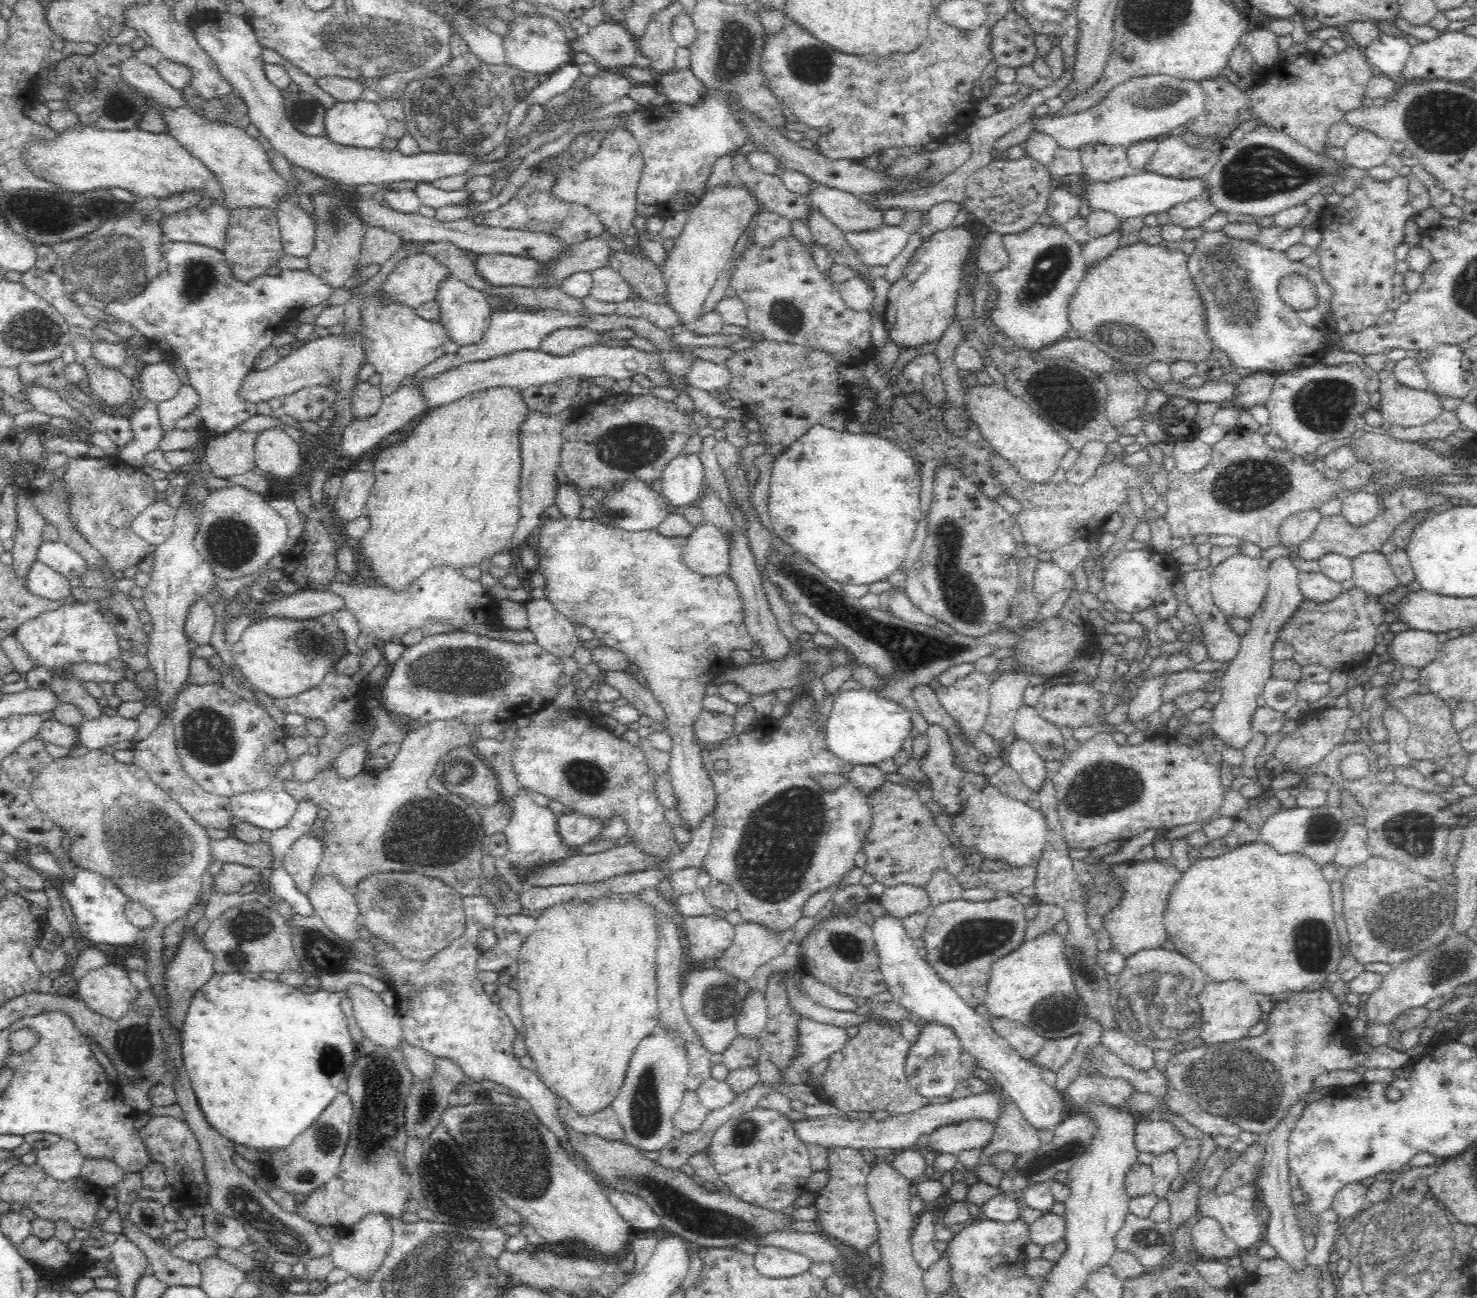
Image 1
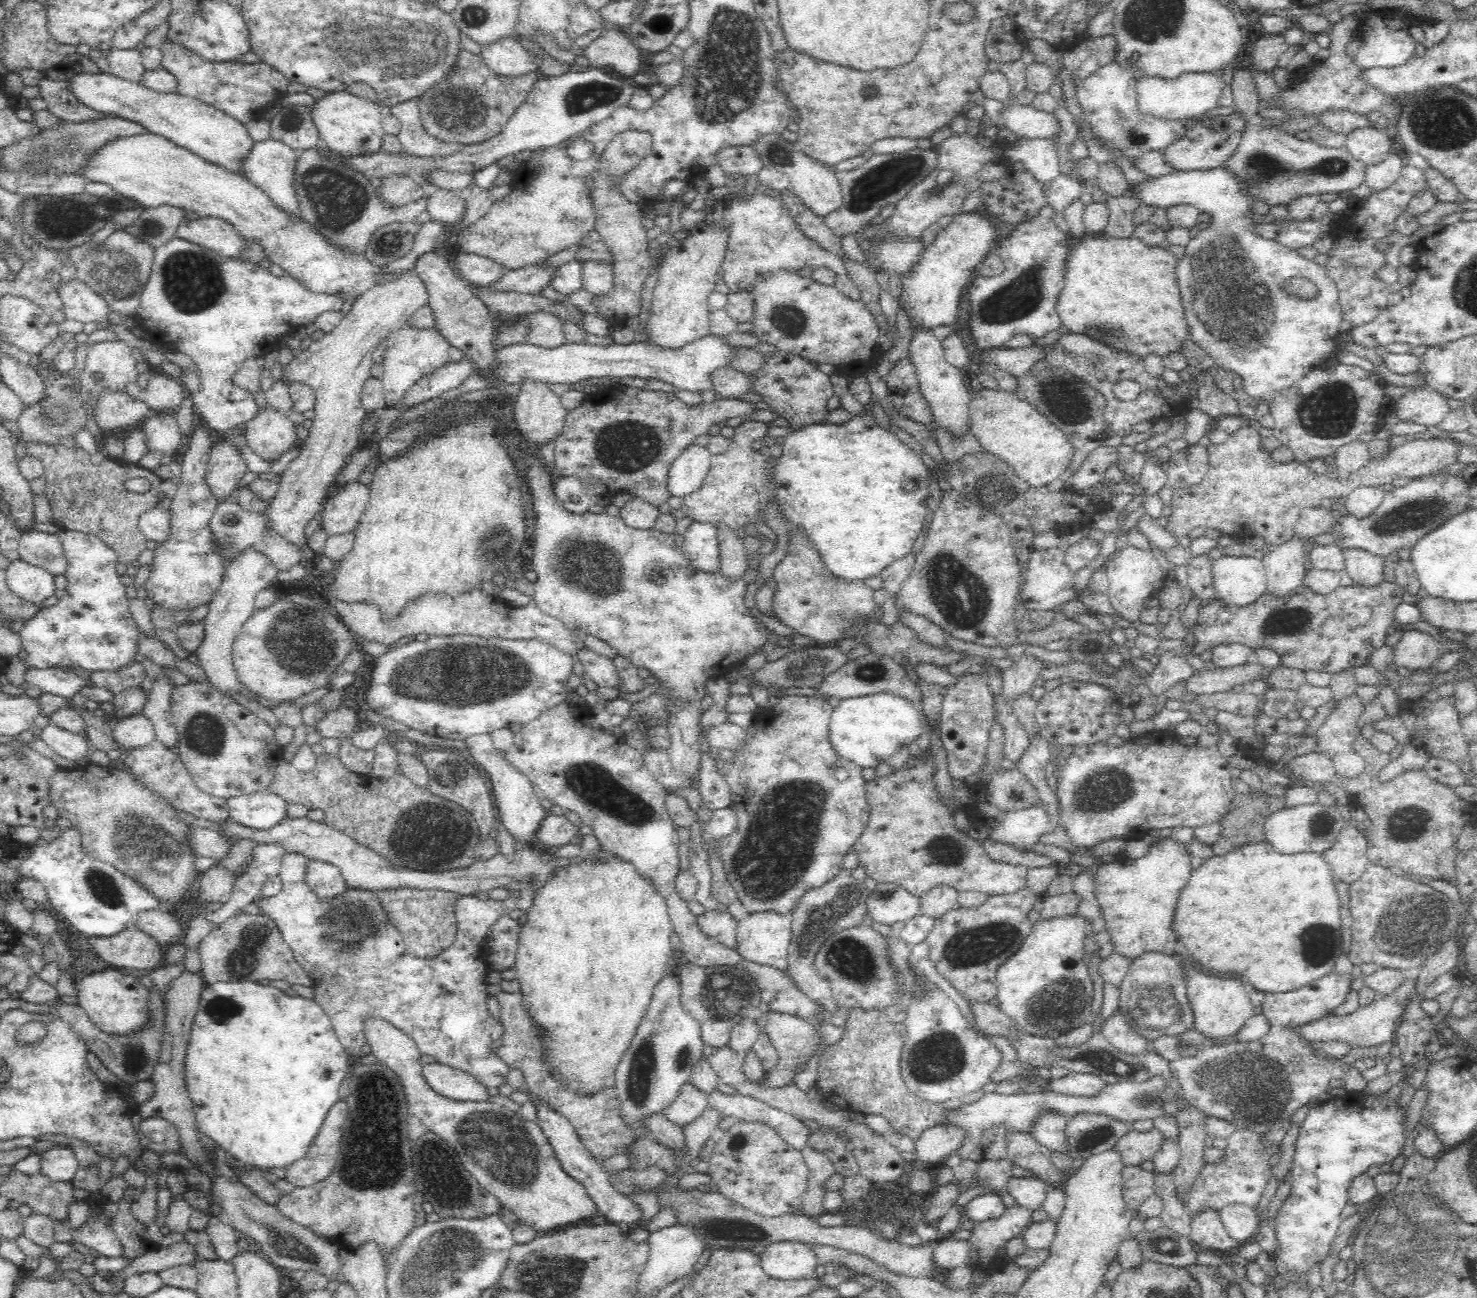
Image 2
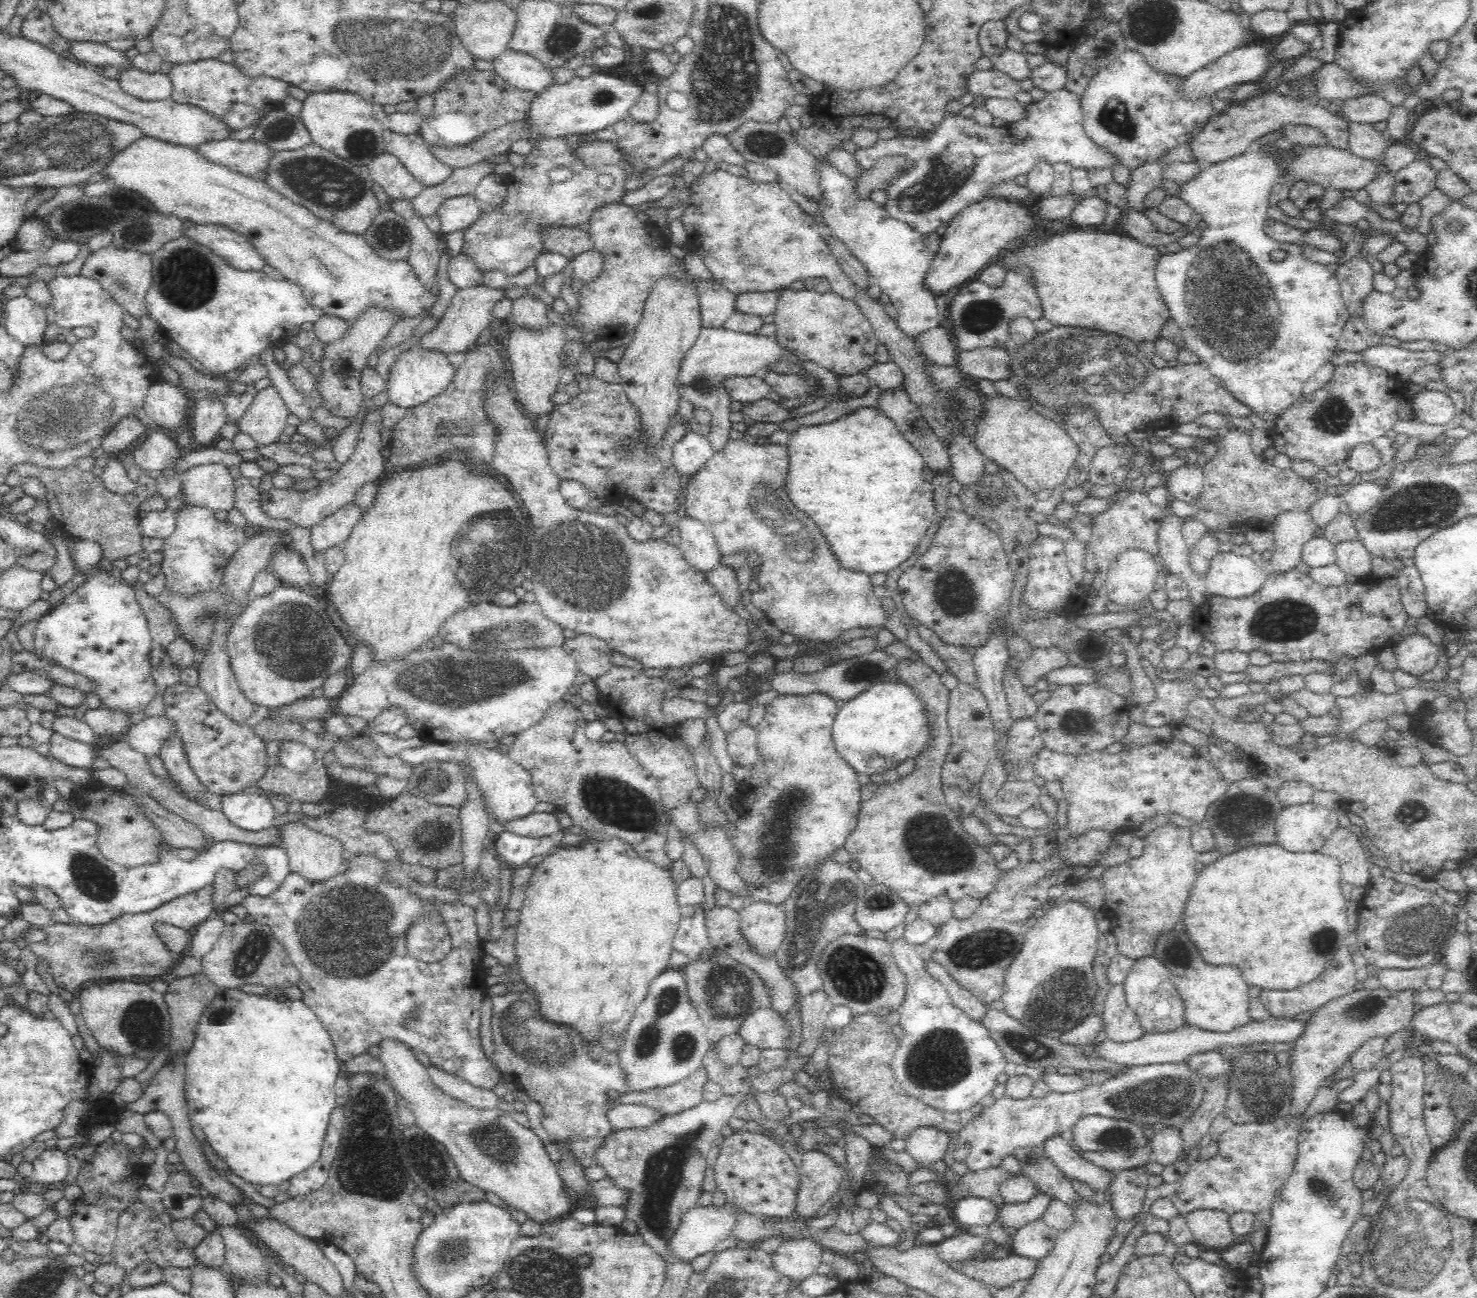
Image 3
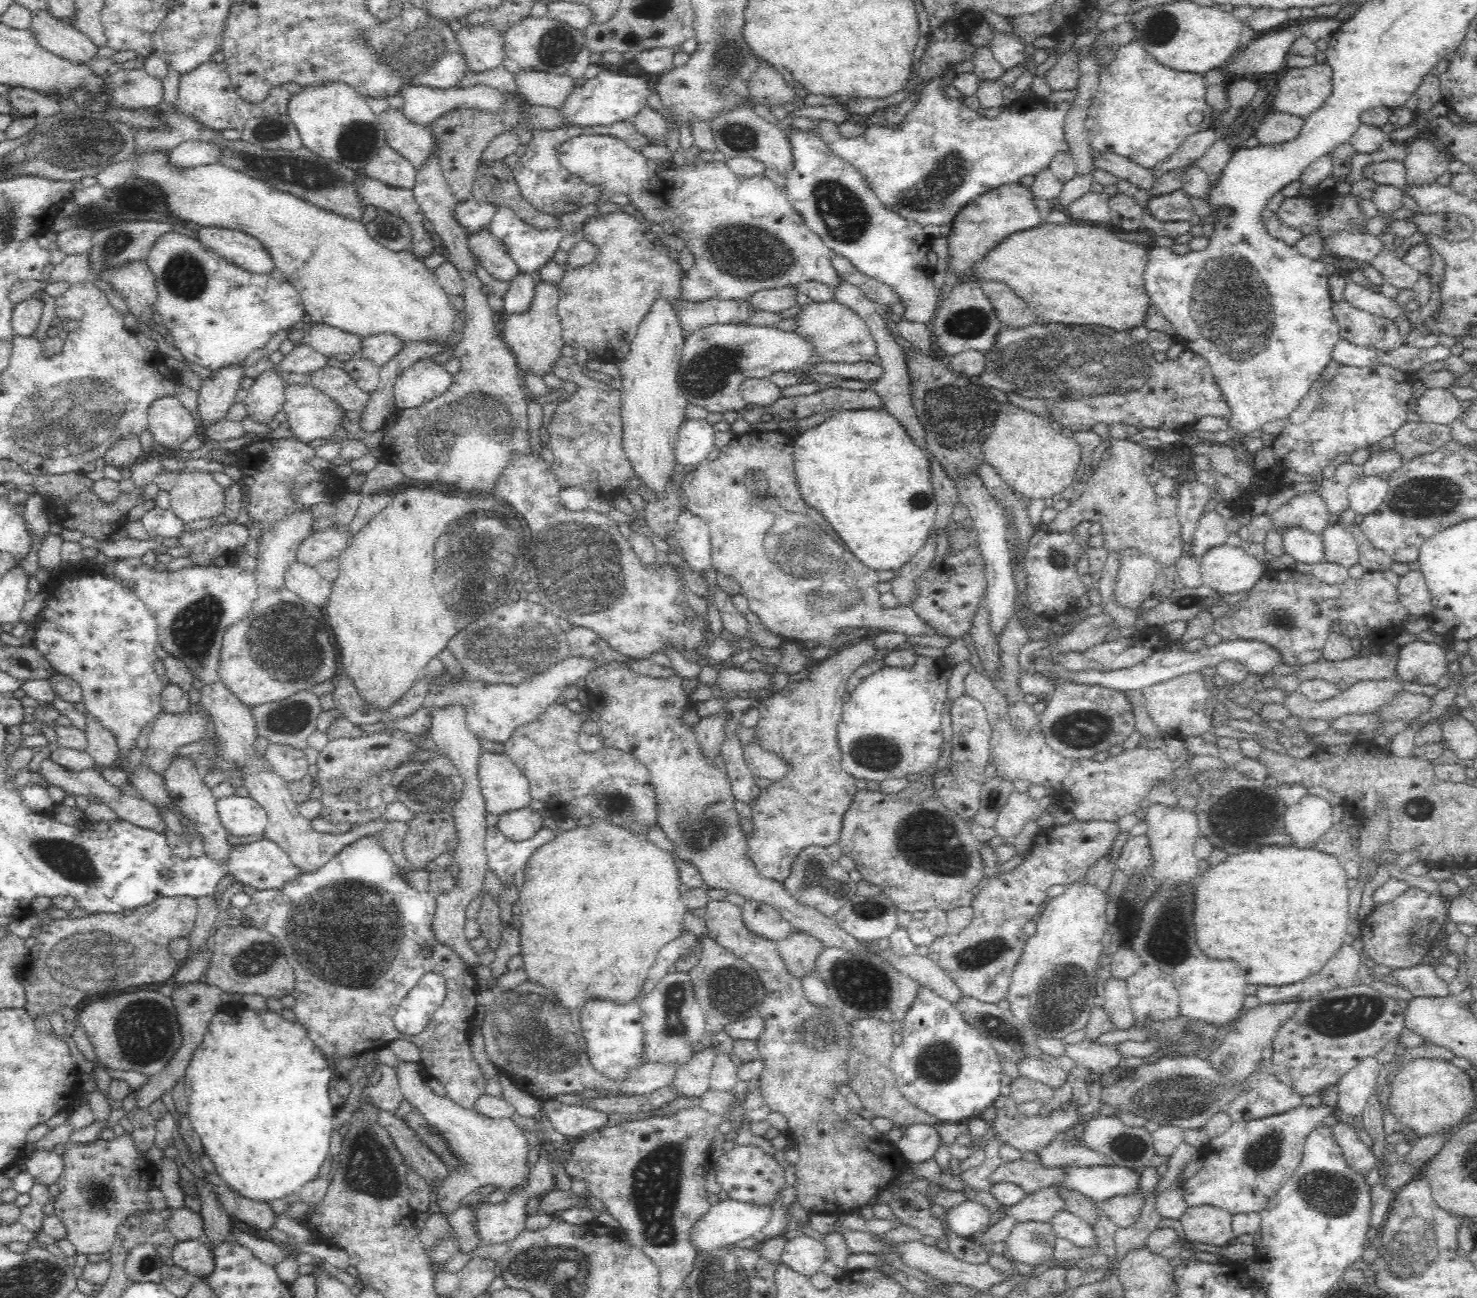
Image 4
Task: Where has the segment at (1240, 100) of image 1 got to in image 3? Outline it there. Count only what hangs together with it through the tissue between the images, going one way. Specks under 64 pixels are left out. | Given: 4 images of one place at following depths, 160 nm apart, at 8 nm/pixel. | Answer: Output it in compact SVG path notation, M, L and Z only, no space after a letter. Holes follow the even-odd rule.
M1367 95L1346 100L1332 100L1338 110L1349 118L1351 122L1373 125L1376 122L1387 120L1392 110L1392 103L1383 96Z

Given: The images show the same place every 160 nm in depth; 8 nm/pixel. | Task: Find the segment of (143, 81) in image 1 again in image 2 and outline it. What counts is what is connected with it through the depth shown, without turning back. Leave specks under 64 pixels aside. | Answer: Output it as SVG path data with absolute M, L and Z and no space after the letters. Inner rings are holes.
M112 49L108 54L109 73L124 78L124 81L142 83L145 80L146 67L141 62L141 52L135 49Z

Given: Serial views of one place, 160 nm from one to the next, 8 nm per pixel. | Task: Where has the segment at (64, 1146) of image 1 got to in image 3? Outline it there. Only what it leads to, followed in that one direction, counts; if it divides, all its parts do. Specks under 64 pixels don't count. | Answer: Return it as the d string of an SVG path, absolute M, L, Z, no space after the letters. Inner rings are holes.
M50 1145L33 1160L33 1171L27 1181L52 1184L66 1180L70 1172L67 1160L65 1152Z

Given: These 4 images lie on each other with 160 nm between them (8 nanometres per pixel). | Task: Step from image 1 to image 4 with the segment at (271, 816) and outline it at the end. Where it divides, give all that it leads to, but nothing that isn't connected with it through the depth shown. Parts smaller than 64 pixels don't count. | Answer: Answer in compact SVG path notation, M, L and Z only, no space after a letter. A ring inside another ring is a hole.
M245 792L222 797L217 800L216 806L222 826L230 834L238 837L264 834L268 813Z

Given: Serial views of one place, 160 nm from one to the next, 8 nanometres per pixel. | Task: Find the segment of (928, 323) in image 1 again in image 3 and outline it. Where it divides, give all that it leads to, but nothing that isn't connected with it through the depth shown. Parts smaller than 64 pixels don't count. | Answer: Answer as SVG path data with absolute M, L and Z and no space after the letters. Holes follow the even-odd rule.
M986 196L980 202L967 206L946 225L946 231L941 235L940 248L933 254L924 275L924 289L935 298L951 297L967 279L996 260L996 254L1008 242L1028 236L1035 229L1036 224L1033 223L1027 203Z

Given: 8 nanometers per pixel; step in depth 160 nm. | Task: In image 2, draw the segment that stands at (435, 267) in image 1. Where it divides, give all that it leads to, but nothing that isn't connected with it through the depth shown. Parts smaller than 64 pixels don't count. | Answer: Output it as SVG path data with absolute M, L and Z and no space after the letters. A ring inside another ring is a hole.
M414 268L402 271L383 283L372 285L364 294L361 294L338 326L324 333L324 337L320 340L312 341L312 344L298 358L294 357L292 362L288 362L288 366L284 368L284 373L280 376L284 384L299 382L299 384L309 386L316 393L316 404L313 408L315 416L306 440L299 443L300 454L283 470L276 496L271 500L265 512L273 528L298 548L306 546L306 526L324 507L324 503L334 488L333 481L336 476L350 462L352 454L356 454L360 449L357 432L367 414L361 407L360 391L363 384L371 377L372 354L390 331L395 331L400 325L408 322L411 314L424 305L429 305L429 293L420 273Z

